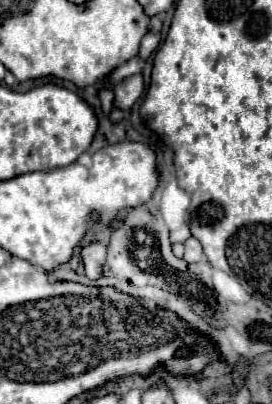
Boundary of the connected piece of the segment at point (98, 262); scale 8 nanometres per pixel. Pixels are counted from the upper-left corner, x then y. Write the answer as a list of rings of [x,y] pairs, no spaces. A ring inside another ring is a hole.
[[[90,242],[86,246],[82,246],[82,260],[84,260],[84,268],[86,268],[86,276],[90,280],[98,278],[102,274],[104,268],[104,260],[106,260],[106,246],[100,242]]]

